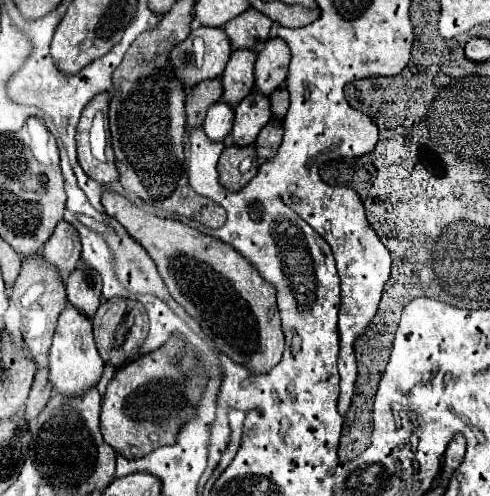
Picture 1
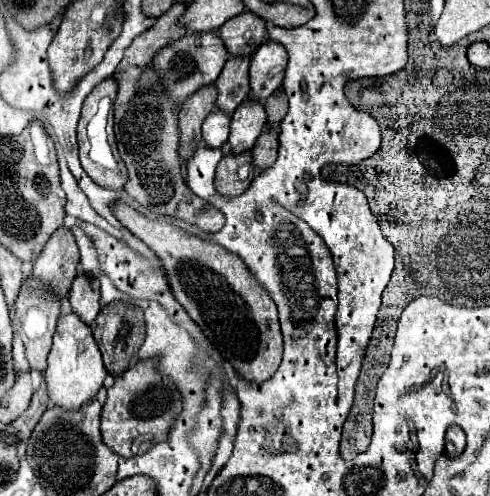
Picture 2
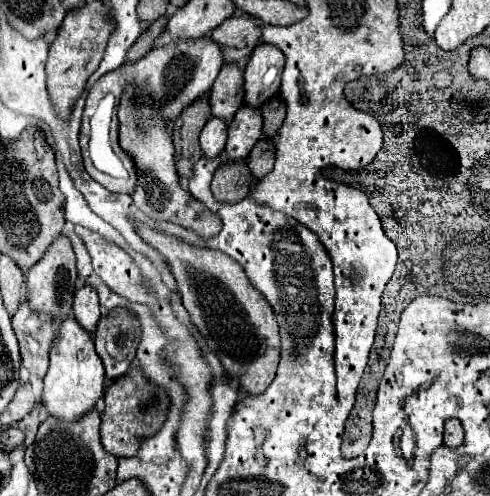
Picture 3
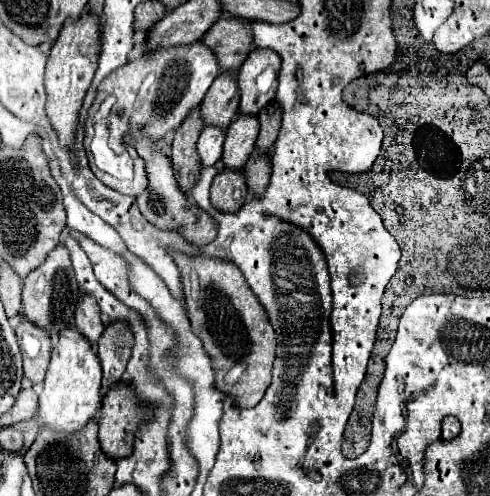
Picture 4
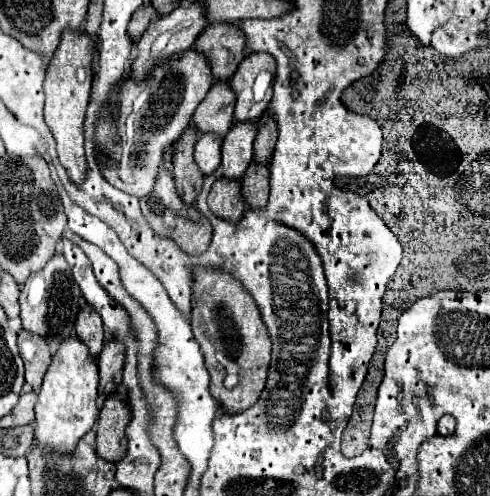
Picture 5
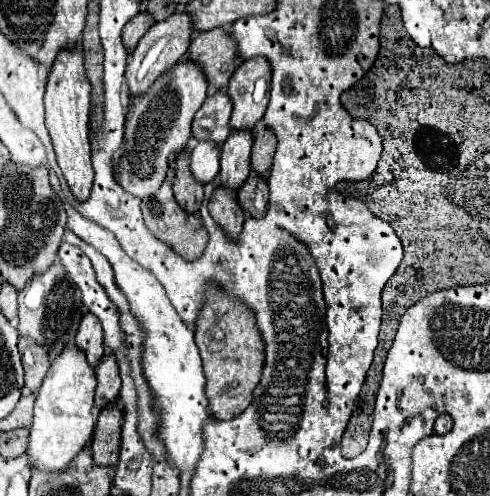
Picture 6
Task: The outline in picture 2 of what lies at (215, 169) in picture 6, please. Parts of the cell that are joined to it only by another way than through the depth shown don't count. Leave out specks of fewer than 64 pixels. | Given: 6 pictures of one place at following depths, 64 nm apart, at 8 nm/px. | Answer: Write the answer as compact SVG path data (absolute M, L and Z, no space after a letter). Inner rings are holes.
M220 110L210 112L202 124L202 142L212 150L222 148L222 144L228 140L228 132L230 132L228 126L230 126L228 114L224 116L224 112Z

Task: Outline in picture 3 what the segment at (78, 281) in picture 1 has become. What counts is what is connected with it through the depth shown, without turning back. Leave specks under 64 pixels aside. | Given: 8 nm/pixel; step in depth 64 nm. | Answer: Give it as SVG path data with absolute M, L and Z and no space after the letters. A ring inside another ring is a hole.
M82 286L76 296L74 296L74 316L80 322L80 326L94 334L96 332L96 324L100 320L100 304L98 304L98 294L94 288L90 286Z

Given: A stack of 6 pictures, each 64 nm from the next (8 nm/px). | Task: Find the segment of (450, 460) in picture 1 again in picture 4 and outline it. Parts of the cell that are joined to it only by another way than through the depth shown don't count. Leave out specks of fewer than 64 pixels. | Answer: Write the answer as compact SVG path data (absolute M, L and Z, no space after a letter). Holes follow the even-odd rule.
M446 416L446 418L442 420L442 438L444 438L444 440L452 440L454 436L458 436L458 432L460 432L458 420L456 420L454 416Z

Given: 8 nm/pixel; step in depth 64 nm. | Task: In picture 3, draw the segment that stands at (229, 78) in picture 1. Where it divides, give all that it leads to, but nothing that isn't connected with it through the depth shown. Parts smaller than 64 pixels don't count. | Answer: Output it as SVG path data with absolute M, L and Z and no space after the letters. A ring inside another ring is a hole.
M224 64L214 86L210 90L210 116L232 120L234 114L240 110L244 98L244 80L242 80L242 66L240 64Z

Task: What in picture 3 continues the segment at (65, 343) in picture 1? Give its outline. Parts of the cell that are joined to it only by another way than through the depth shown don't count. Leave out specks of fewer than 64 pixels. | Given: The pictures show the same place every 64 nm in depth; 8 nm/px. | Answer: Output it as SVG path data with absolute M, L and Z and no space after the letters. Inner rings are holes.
M66 320L60 326L60 332L50 350L50 368L44 376L44 392L42 392L42 410L66 422L76 422L90 410L94 410L96 402L104 394L104 366L100 356L94 350L94 340L80 328L76 320Z

